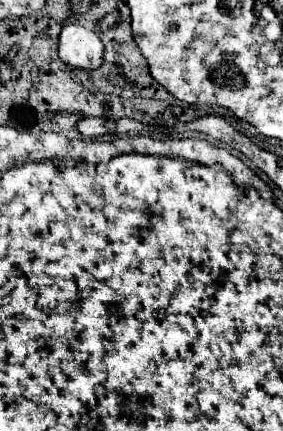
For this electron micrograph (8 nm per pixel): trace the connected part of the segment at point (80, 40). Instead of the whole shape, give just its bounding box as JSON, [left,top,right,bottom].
[59,24,103,70]

